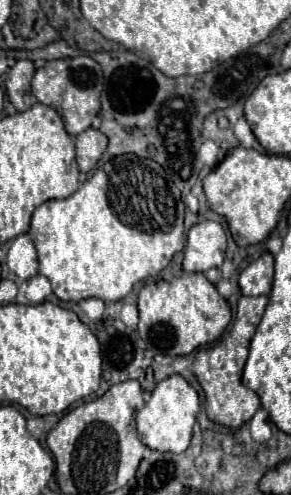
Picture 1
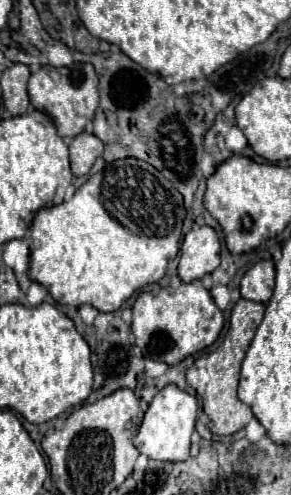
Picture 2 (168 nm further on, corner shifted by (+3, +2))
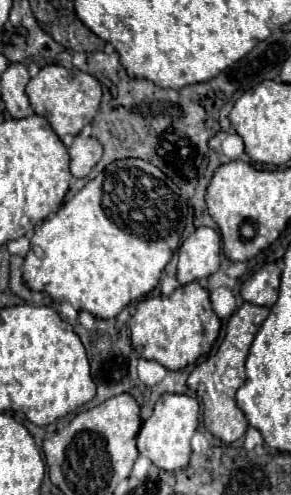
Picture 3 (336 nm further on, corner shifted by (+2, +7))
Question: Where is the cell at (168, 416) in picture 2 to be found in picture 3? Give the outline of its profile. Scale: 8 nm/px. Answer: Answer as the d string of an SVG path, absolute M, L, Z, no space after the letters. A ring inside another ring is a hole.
M163 394L155 404L153 414L143 424L137 436L139 454L147 456L161 470L167 470L167 472L181 470L189 464L189 456L191 456L189 442L197 426L199 426L199 402L195 398L185 394Z

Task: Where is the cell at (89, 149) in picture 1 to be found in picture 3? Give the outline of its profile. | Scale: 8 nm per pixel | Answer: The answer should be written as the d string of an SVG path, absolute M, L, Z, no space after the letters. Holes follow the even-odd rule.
M75 136L75 142L69 148L69 156L71 156L71 174L75 178L85 178L91 172L91 168L101 160L103 146L99 144L97 138Z

